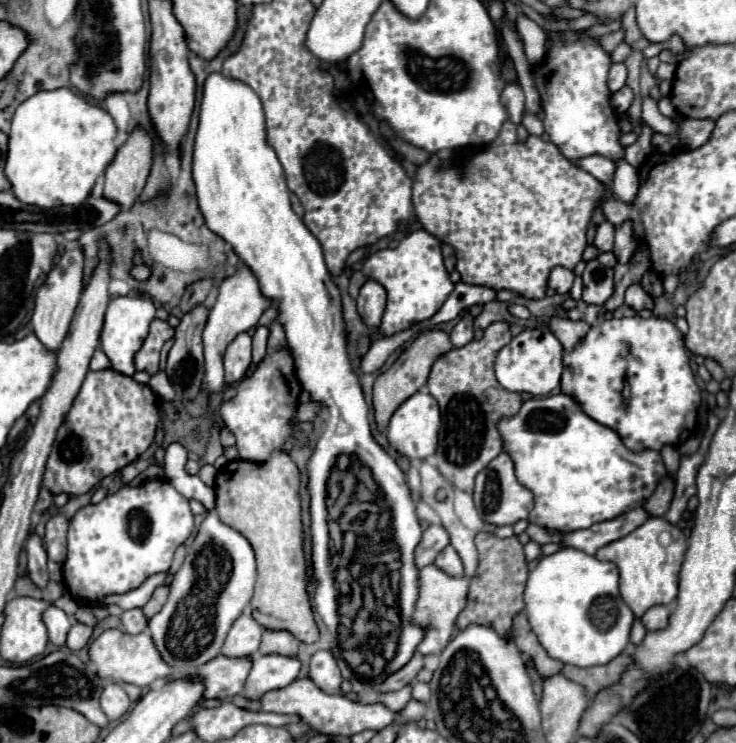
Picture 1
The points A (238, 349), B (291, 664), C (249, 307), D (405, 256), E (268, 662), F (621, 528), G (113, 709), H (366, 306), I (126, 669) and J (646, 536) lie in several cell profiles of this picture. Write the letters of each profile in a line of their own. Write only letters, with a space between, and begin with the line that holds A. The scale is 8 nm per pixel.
A
B E
C
D
F
G
H
I
J

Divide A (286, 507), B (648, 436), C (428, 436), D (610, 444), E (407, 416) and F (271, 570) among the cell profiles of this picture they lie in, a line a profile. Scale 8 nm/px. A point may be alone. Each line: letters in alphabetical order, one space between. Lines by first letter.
A F
B
C E
D

